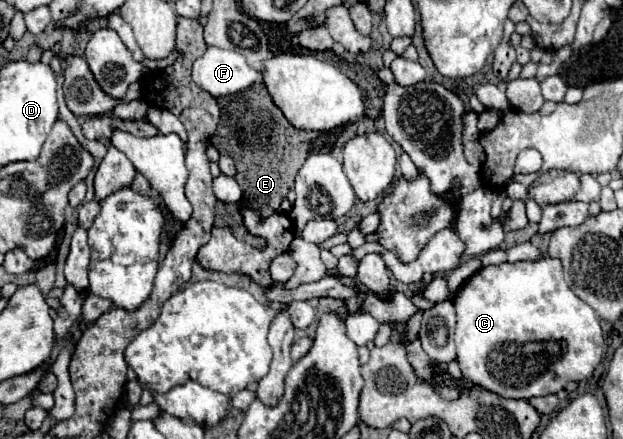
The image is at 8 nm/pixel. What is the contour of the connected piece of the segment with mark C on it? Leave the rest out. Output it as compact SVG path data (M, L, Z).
M544 254L540 260L534 260L534 262L504 262L504 264L498 264L498 266L486 266L482 270L478 270L468 282L464 282L464 286L456 292L454 296L454 308L456 308L456 318L458 318L458 324L456 324L456 334L454 334L454 342L456 342L456 348L458 348L458 364L460 364L460 370L462 370L462 376L468 378L470 382L490 390L490 392L496 392L504 398L534 398L534 396L546 396L546 394L556 394L560 392L568 382L580 382L584 378L590 378L594 368L600 364L602 360L602 352L604 352L604 336L602 336L602 328L600 328L600 318L596 316L594 308L588 306L584 300L580 300L564 282L564 276L562 276L562 262L558 258L552 258L548 254Z

